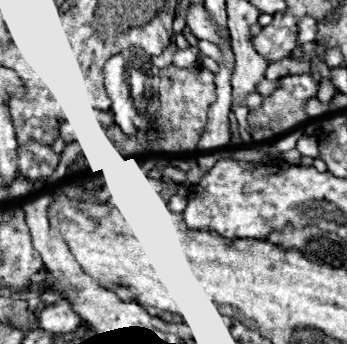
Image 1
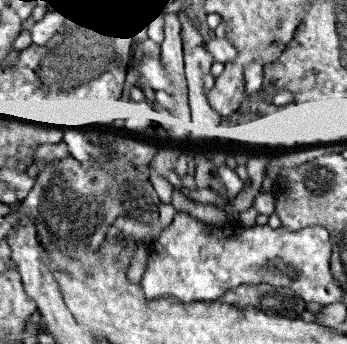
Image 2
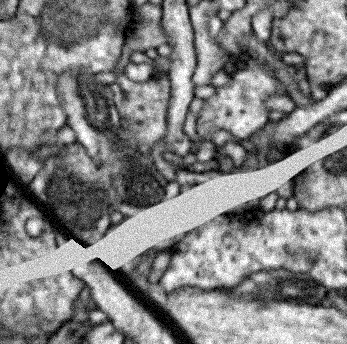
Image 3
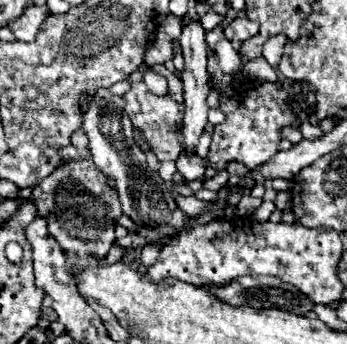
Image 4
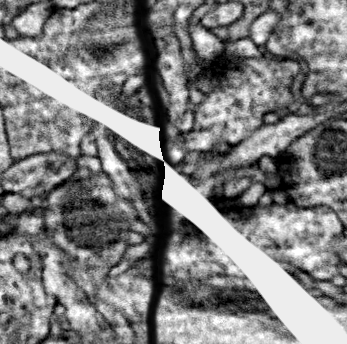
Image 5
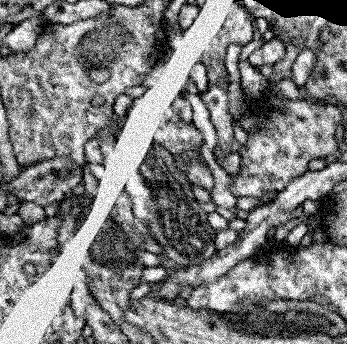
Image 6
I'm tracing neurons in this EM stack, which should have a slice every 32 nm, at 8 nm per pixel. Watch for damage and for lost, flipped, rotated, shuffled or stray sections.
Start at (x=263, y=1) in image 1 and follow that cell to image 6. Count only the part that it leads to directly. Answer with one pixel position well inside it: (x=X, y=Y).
(x=272, y=52)

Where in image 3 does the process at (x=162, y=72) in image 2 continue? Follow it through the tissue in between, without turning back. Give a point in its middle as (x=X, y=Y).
(x=150, y=37)

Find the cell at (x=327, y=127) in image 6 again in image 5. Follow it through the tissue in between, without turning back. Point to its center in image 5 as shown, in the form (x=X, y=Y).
(x=251, y=87)

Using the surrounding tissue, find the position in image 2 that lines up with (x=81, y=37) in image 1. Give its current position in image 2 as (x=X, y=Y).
(x=23, y=94)

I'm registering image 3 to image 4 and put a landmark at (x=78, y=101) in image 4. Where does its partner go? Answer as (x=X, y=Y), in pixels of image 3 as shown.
(x=63, y=91)

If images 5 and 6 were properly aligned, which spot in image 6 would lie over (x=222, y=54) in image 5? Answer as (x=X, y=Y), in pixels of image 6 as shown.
(x=267, y=94)

